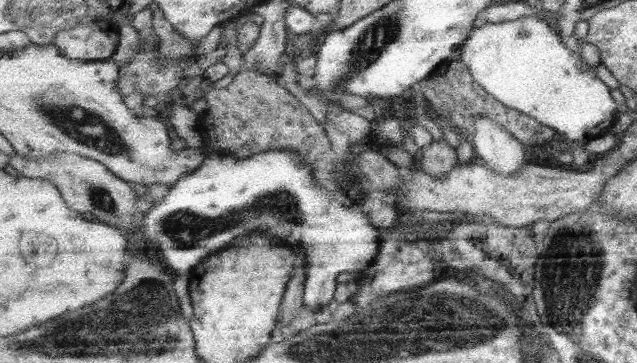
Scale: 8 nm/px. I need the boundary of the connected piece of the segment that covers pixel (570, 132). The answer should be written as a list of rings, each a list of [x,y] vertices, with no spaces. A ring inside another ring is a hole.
[[[537,16],[476,27],[469,32],[459,57],[469,66],[472,77],[485,85],[497,101],[529,113],[529,117],[557,129],[567,139],[588,141],[609,132],[615,123],[618,103],[613,100],[611,89]]]

